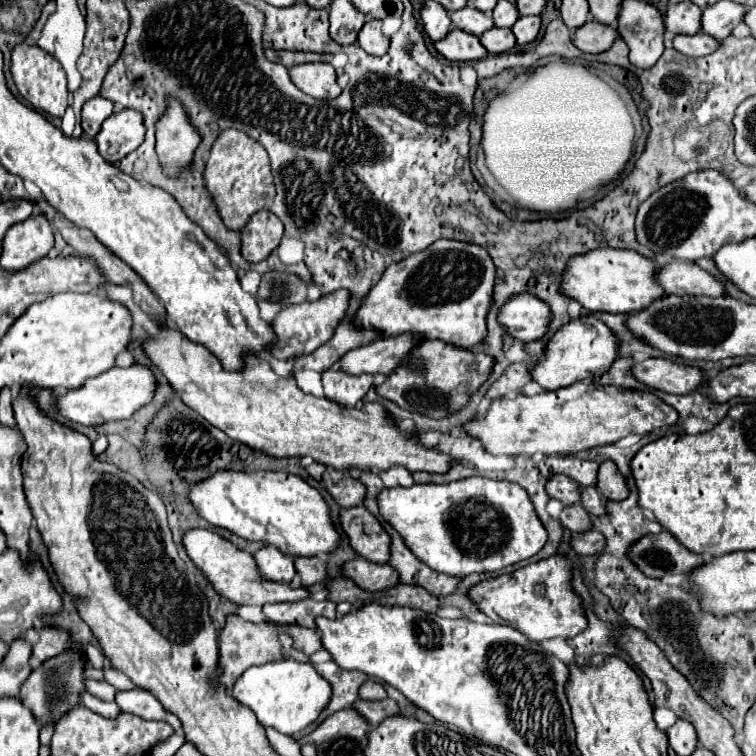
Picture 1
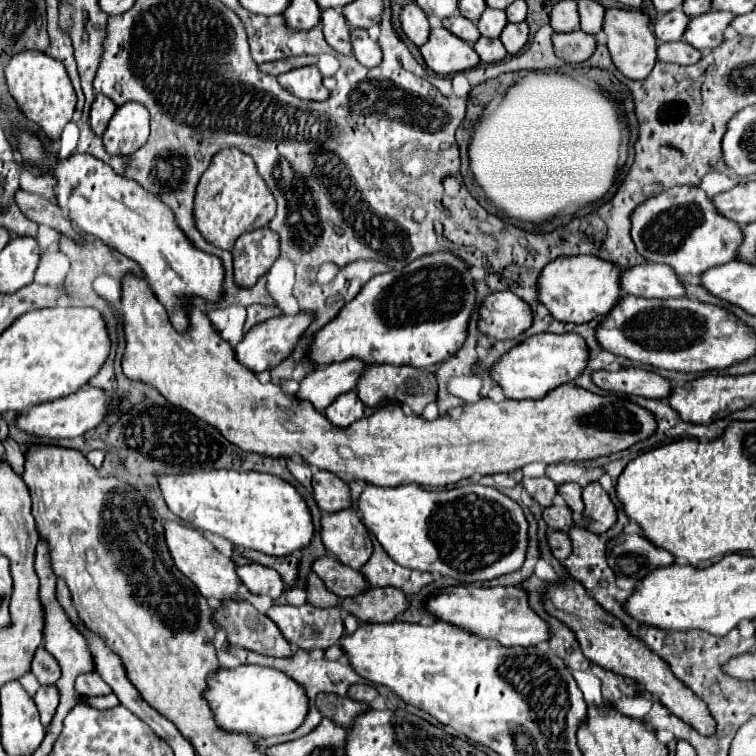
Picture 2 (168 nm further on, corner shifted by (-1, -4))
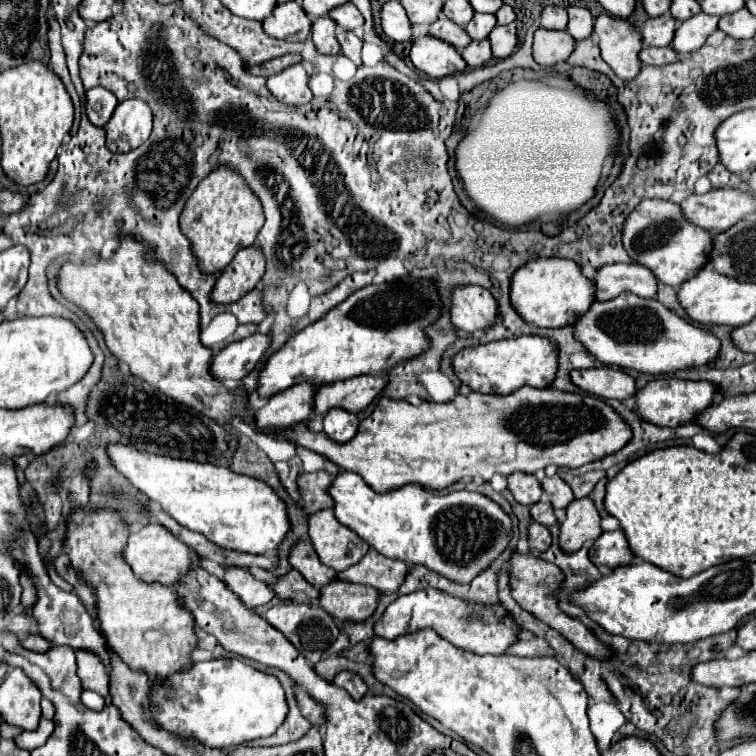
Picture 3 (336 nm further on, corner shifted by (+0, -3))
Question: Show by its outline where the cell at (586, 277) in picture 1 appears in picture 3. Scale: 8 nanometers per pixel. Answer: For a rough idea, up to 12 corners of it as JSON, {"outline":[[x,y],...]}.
{"outline":[[532,258],[510,302],[538,328],[588,312],[592,278],[564,258]]}

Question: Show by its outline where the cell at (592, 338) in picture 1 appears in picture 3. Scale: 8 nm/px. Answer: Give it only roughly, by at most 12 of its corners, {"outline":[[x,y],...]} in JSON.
{"outline":[[540,336],[474,344],[452,358],[464,386],[508,394],[556,378]]}

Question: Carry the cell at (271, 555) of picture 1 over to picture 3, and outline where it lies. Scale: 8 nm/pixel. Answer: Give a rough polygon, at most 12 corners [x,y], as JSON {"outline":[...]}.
{"outline":[[226,568],[224,584],[246,608],[268,604],[274,592],[248,570]]}

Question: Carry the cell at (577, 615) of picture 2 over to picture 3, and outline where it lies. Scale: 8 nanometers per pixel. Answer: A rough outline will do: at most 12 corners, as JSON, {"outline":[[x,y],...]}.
{"outline":[[532,554],[510,558],[512,598],[582,652],[604,658],[580,620],[558,608],[560,568]]}

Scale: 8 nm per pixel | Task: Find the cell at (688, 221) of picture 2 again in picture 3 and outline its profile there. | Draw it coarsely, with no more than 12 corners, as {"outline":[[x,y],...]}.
{"outline":[[642,200],[624,222],[634,262],[672,288],[690,280],[712,234],[680,208]]}

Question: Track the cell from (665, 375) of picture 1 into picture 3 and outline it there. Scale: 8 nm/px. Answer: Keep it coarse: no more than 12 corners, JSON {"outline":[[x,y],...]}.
{"outline":[[614,368],[572,370],[570,380],[596,398],[632,398],[636,382]]}

